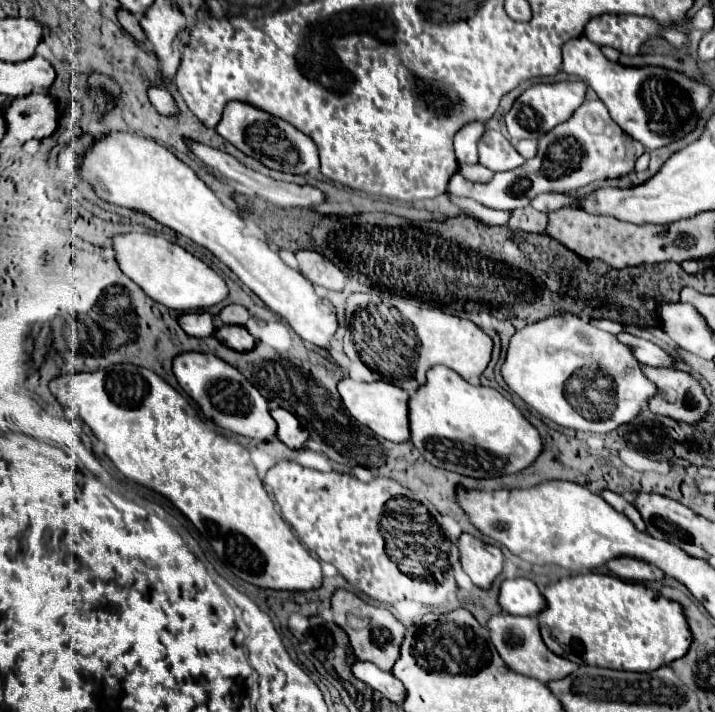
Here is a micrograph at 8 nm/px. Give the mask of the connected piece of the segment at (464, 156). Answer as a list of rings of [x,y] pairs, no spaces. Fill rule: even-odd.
[[[469,123],[455,135],[455,155],[459,163],[475,164],[478,162],[477,143],[483,135],[481,123]]]

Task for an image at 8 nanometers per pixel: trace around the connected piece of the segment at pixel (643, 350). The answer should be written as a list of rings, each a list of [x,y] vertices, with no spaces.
[[[619,333],[615,337],[619,337],[619,341],[623,341],[623,343],[627,343],[627,347],[631,347],[631,353],[639,359],[639,363],[645,363],[651,367],[673,367],[671,355],[667,351],[663,351],[659,345],[639,339],[631,333]]]

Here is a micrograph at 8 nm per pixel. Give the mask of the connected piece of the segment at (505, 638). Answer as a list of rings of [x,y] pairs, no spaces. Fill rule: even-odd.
[[[507,613],[493,615],[489,619],[489,633],[491,633],[491,641],[497,647],[499,655],[515,673],[523,673],[527,677],[535,677],[543,683],[549,683],[555,679],[563,679],[579,669],[575,663],[555,655],[543,643],[541,633],[539,633],[539,621],[535,617],[517,617],[517,615],[507,615]]]

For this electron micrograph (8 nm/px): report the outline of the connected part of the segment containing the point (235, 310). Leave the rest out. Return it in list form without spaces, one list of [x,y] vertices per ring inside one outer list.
[[[229,303],[221,309],[219,313],[221,321],[227,323],[227,325],[245,325],[247,319],[249,319],[249,311],[243,307],[243,305],[235,305],[235,303]]]

